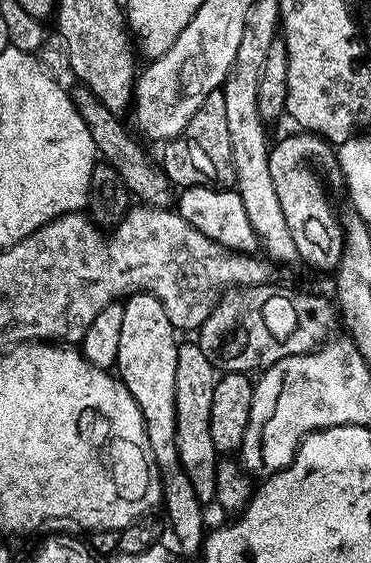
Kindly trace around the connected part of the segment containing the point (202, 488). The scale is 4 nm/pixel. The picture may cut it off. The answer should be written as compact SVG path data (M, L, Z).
M180 342L177 349L177 453L181 457L181 465L185 473L189 473L189 482L193 485L193 493L197 493L199 502L207 505L214 500L217 489L217 452L213 445L213 436L209 433L209 411L213 409L213 389L217 378L217 368L211 359L205 357L198 342Z

